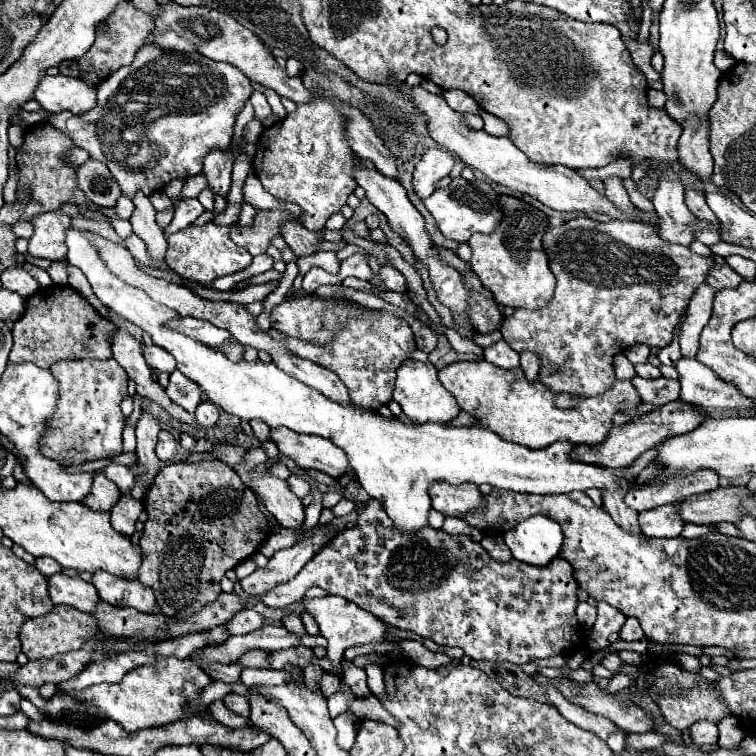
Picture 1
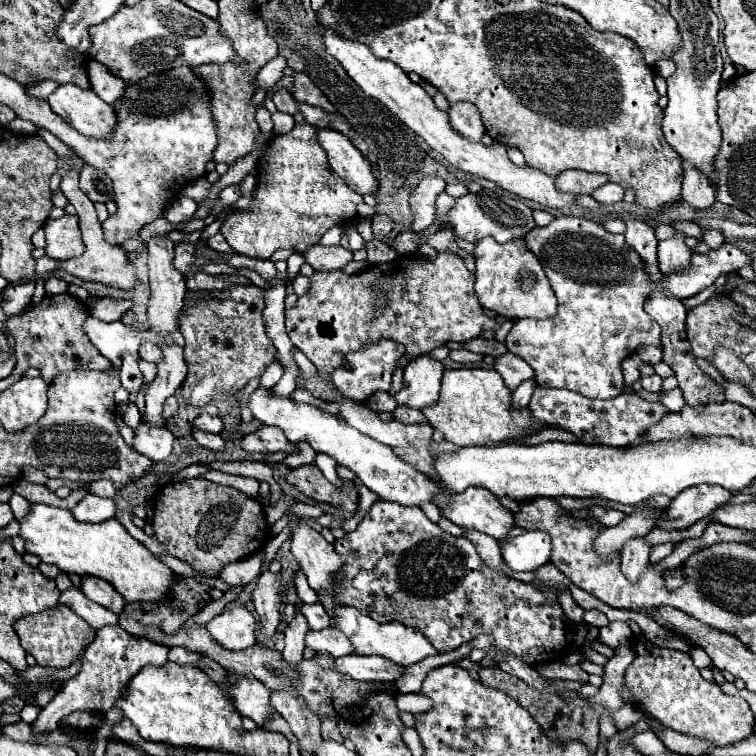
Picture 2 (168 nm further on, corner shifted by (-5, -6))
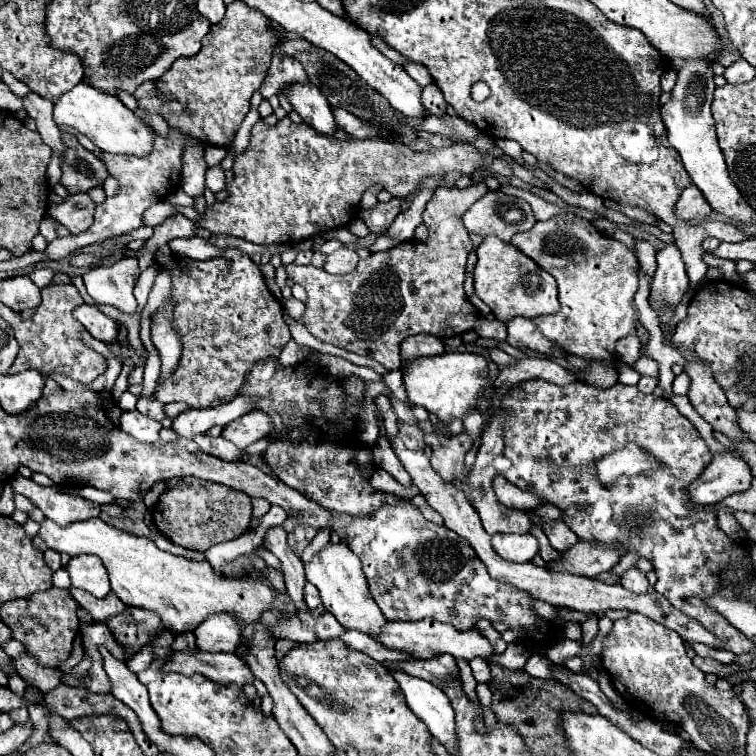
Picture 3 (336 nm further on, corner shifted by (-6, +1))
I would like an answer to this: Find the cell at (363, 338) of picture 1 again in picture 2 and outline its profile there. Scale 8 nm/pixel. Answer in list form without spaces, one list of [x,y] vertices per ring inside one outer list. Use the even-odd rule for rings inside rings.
[[[379,341],[379,343],[367,345],[365,349],[359,349],[359,351],[355,351],[355,353],[349,353],[349,355],[345,357],[345,363],[333,371],[331,379],[333,379],[333,383],[337,385],[337,389],[339,389],[345,397],[349,397],[349,399],[353,399],[353,401],[357,401],[357,403],[361,403],[361,401],[365,401],[369,395],[373,395],[375,391],[387,391],[387,389],[389,389],[389,385],[391,385],[391,375],[393,375],[395,367],[397,367],[397,359],[399,359],[403,353],[405,353],[403,345],[399,345],[399,343],[395,343],[395,341]]]

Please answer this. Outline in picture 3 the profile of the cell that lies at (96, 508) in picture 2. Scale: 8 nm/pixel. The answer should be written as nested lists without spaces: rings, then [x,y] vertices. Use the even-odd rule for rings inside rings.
[[[16,476],[12,480],[12,488],[14,488],[14,492],[26,496],[34,506],[38,506],[46,518],[50,518],[62,526],[66,526],[70,522],[90,520],[90,518],[100,516],[100,504],[80,498],[80,496],[56,492],[54,488],[44,488],[30,478]]]

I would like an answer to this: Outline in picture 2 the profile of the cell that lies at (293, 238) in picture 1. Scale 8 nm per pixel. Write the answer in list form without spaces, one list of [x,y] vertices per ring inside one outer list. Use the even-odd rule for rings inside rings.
[[[313,245],[305,251],[305,259],[315,271],[339,271],[349,261],[353,261],[353,253],[343,247]]]

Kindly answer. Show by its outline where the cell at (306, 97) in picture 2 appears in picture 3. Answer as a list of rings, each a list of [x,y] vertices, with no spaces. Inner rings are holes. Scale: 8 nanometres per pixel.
[[[274,46],[272,64],[260,88],[262,98],[268,100],[272,96],[278,96],[278,92],[282,92],[284,88],[290,88],[292,84],[308,84],[308,82],[310,78],[304,66],[292,56],[282,56],[282,52],[278,52],[278,46]]]

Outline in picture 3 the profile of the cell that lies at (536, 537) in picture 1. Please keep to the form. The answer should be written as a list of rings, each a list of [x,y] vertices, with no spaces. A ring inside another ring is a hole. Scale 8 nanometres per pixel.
[[[494,534],[492,546],[510,562],[530,562],[538,554],[538,540],[532,534]]]

